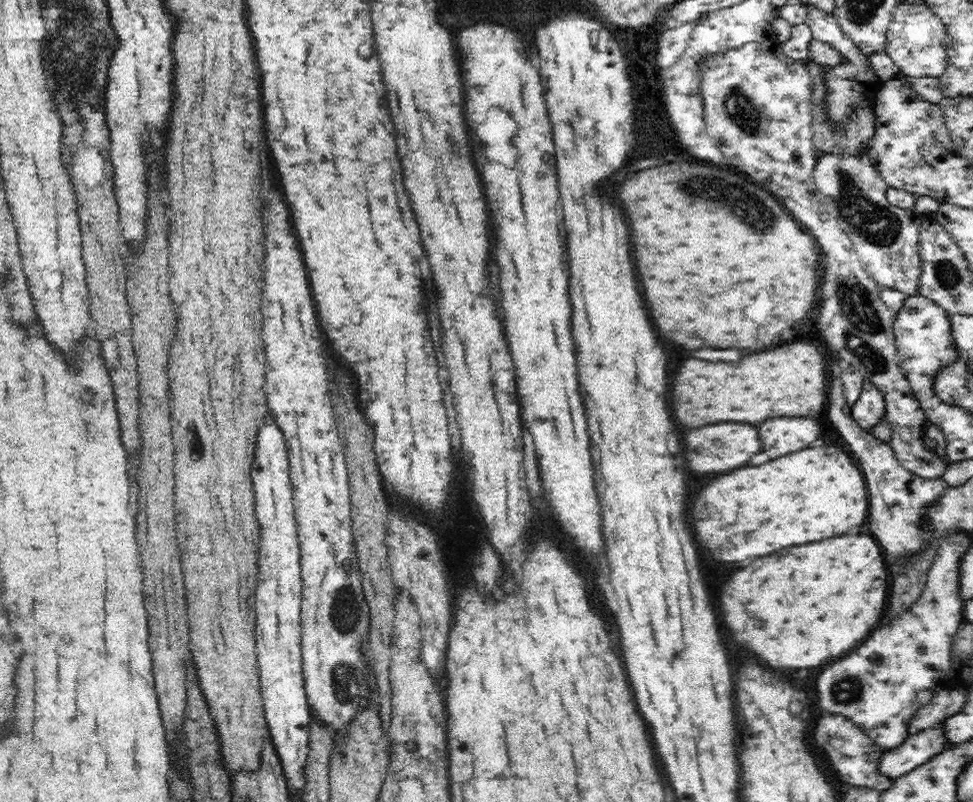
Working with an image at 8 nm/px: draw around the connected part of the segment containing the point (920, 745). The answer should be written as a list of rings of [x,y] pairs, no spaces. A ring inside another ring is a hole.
[[[942,725],[920,730],[910,735],[907,740],[897,748],[886,750],[882,755],[880,766],[882,774],[889,778],[898,778],[899,775],[908,774],[916,766],[926,764],[936,755],[947,750],[946,731]]]

